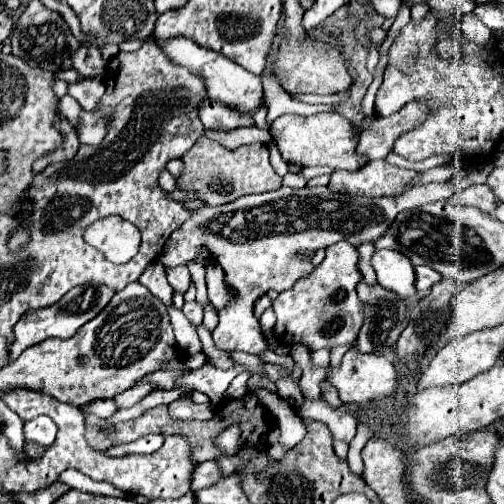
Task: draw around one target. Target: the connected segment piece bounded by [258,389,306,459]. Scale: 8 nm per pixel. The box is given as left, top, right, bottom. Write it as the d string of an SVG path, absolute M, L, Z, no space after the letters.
M264 389L258 395L260 395L262 403L268 407L268 411L274 415L276 425L280 429L280 439L274 447L270 447L268 453L272 459L282 459L286 455L286 451L292 449L296 443L300 443L302 437L306 435L304 423L302 423L300 415L288 403L284 403L278 395L268 393Z

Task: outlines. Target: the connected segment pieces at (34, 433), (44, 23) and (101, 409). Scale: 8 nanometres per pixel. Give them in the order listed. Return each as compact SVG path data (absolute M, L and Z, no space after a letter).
M46 415L24 423L26 441L36 441L40 445L52 445L56 441L57 431L56 423Z
M32 1L26 7L26 11L18 17L16 29L10 37L10 45L12 45L12 55L28 61L28 65L32 65L32 67L40 67L46 71L70 69L72 67L70 57L80 47L80 43L70 33L68 25L64 23L64 19L58 13L46 9L40 1Z
M112 399L94 401L92 405L86 405L86 407L82 409L82 413L94 413L94 415L98 415L98 417L102 417L102 419L112 417L116 411L118 411L118 407L116 407L116 403L114 403Z

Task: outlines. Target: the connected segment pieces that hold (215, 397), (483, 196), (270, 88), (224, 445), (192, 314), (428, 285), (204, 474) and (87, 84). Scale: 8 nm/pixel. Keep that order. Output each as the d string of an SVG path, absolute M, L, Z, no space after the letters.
M204 364L198 371L186 373L184 377L178 379L178 385L188 385L190 389L198 389L210 397L214 405L218 405L224 397L224 391L228 389L230 381L242 371L242 367L230 367L230 369L218 369Z
M470 185L468 189L464 189L462 193L458 193L458 199L462 203L468 203L472 207L482 209L484 213L494 213L498 207L498 197L492 193L492 189L488 189L488 185Z
M262 75L262 87L264 87L264 99L268 103L268 115L266 115L268 127L272 125L274 119L278 119L280 115L286 115L286 113L294 113L294 115L304 115L306 117L306 115L333 112L336 109L333 105L294 101L280 85L276 85L276 79L272 75Z
M233 424L225 429L215 440L216 446L225 451L229 456L239 453L240 427L238 424Z
M194 301L194 303L184 303L182 313L188 317L188 321L192 321L192 325L194 325L194 327L198 327L198 325L202 323L204 311L202 311L202 307L200 307L196 301Z
M416 267L416 289L418 295L426 295L438 281L442 281L442 275L438 275L432 267Z
M214 461L198 463L198 467L192 473L192 491L200 491L202 487L208 487L222 479L222 473L218 471L218 465Z
M96 75L96 77L84 80L82 83L70 84L68 93L80 103L83 110L93 111L100 101L100 97L104 95L104 89L106 89L104 77Z

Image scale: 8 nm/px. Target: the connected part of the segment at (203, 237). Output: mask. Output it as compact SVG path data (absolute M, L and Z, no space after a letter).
M452 181L446 183L430 183L430 185L416 185L400 195L392 197L350 197L342 193L332 193L328 187L304 187L304 189L292 189L292 187L280 187L276 191L258 193L258 195L244 195L236 199L234 203L220 205L220 207L202 207L192 211L192 217L184 221L180 229L176 229L165 243L164 250L158 257L164 263L164 267L178 267L194 263L196 257L206 249L218 259L220 267L226 273L226 284L234 291L234 303L217 312L220 321L218 327L212 331L214 345L224 351L246 351L252 355L258 355L266 351L266 341L260 329L258 319L252 315L254 303L266 293L276 291L282 293L286 289L292 289L294 283L300 277L306 277L306 273L312 271L312 255L318 249L326 249L328 245L334 245L336 241L348 241L350 245L358 247L362 243L374 243L380 239L396 215L404 211L406 207L418 207L426 201L438 201L438 199L452 199L458 193Z

